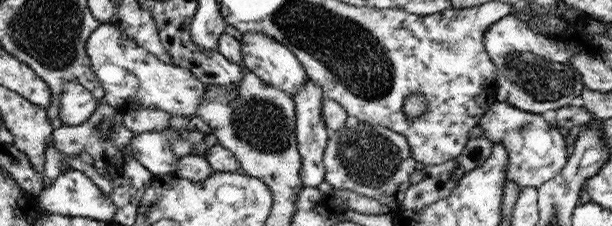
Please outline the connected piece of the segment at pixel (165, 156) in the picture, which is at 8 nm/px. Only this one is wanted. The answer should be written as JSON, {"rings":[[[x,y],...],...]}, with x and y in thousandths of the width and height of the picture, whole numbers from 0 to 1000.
{"rings":[[[270,575],[221,597],[214,650],[221,708],[252,783],[288,761],[292,699],[283,677],[283,642],[275,633]]]}

